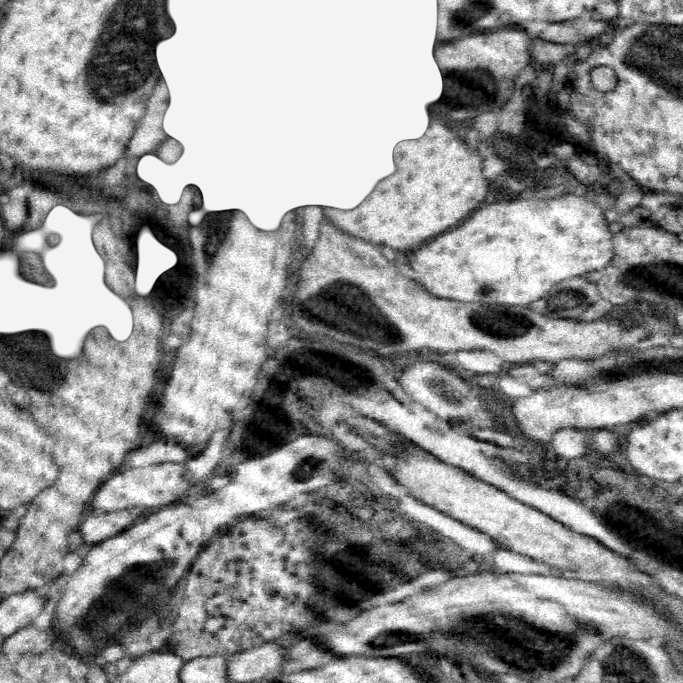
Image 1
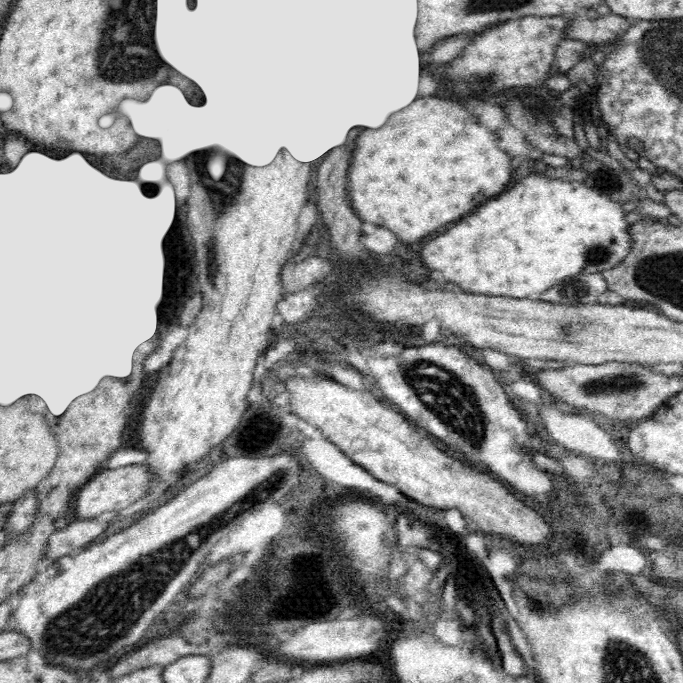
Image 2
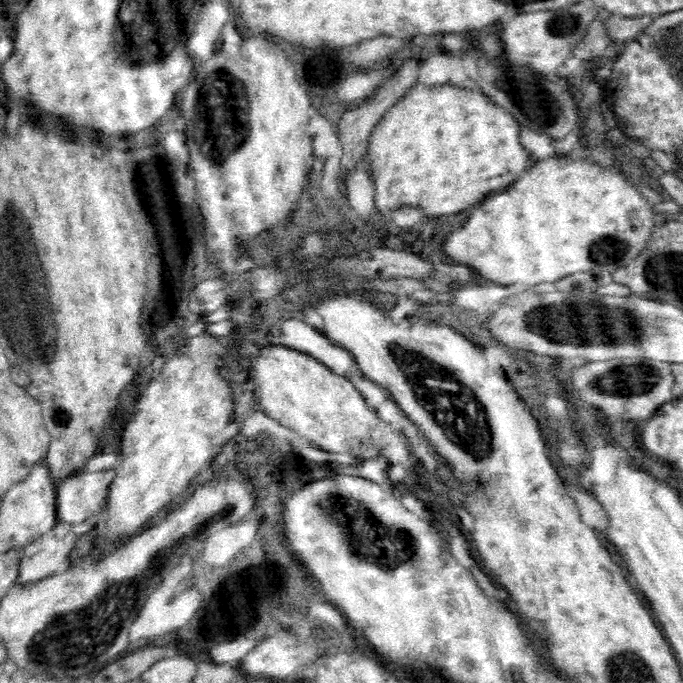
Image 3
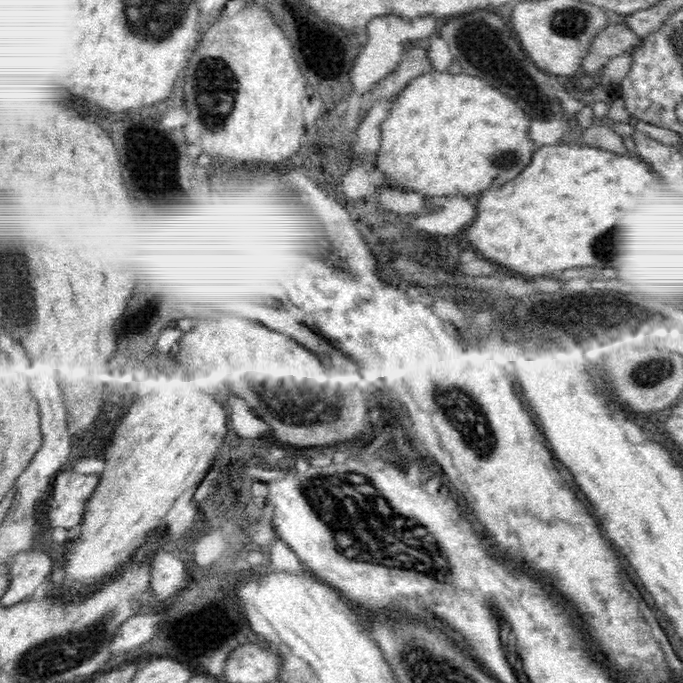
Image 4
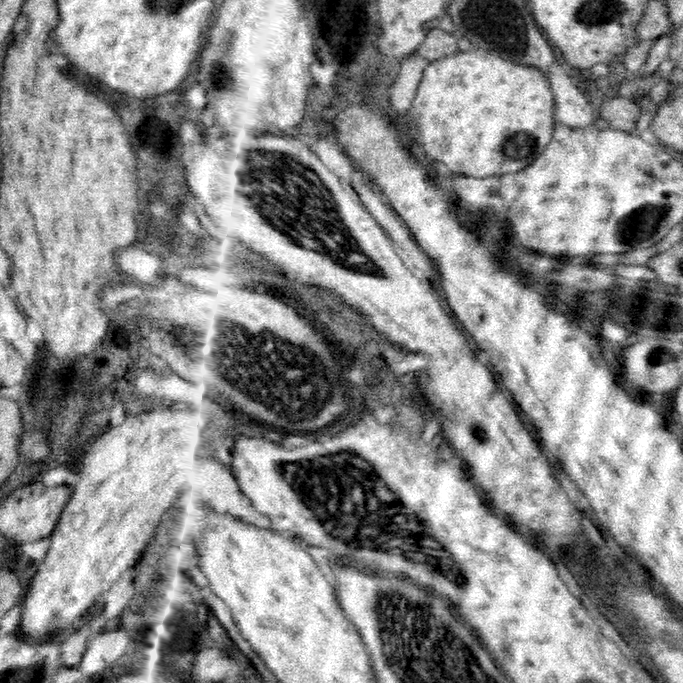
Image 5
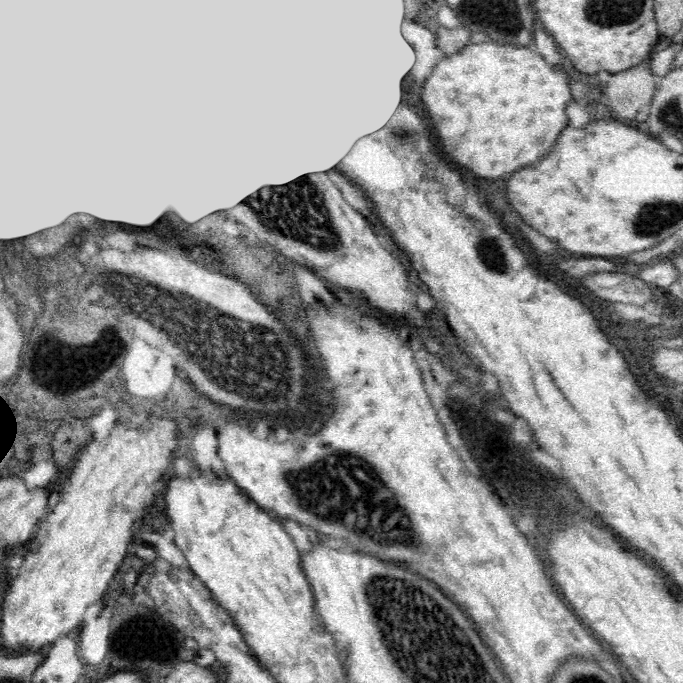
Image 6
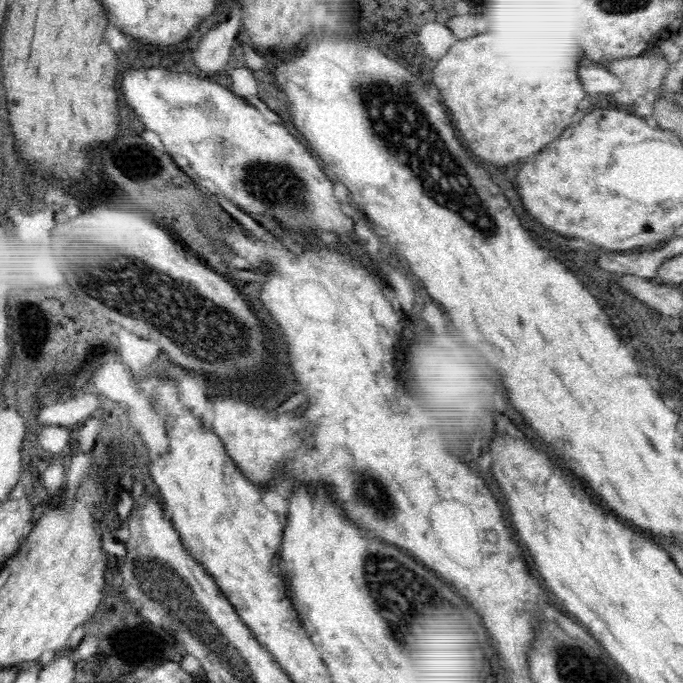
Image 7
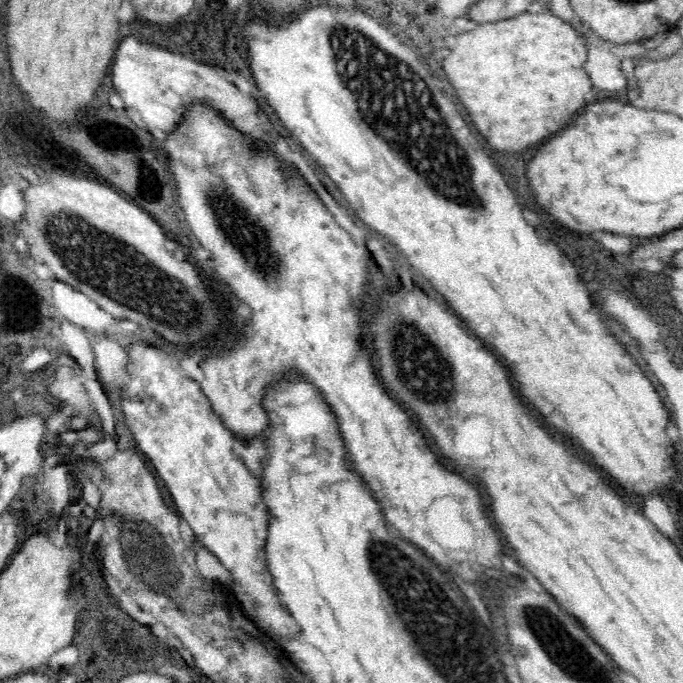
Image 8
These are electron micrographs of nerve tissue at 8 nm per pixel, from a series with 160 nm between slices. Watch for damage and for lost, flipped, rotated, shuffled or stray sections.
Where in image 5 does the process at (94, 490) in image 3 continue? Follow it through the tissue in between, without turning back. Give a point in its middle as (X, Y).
(30, 514)

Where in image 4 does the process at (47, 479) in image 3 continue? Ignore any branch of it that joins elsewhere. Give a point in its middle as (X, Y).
(26, 520)

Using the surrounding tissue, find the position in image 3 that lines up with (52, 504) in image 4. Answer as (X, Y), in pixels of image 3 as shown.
(45, 504)

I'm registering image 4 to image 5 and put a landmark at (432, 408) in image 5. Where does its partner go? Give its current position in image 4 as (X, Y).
(437, 415)

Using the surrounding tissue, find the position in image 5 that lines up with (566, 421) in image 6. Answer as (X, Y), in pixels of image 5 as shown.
(568, 413)

